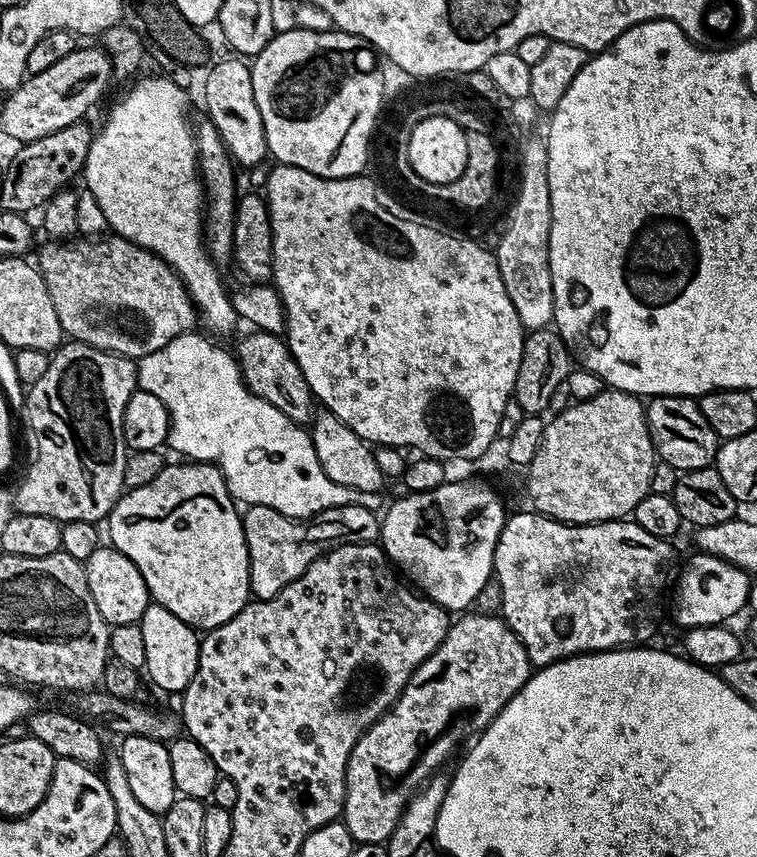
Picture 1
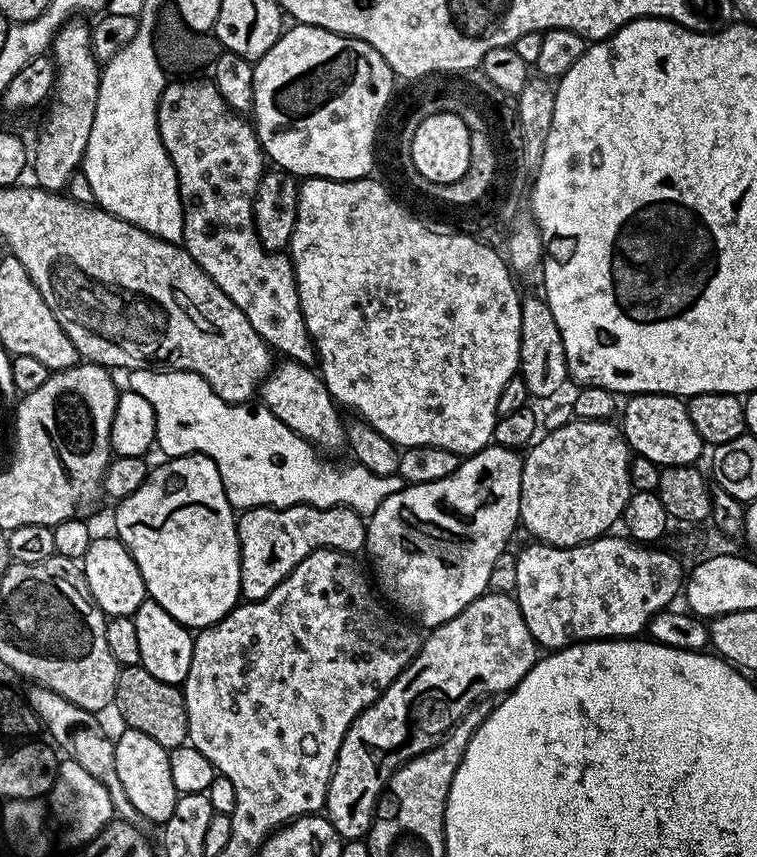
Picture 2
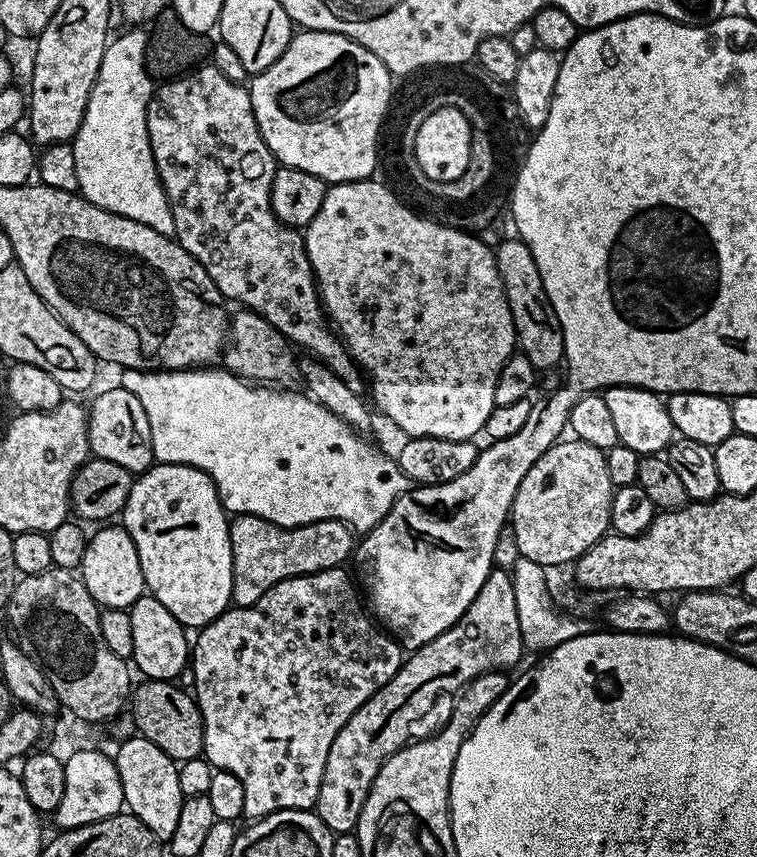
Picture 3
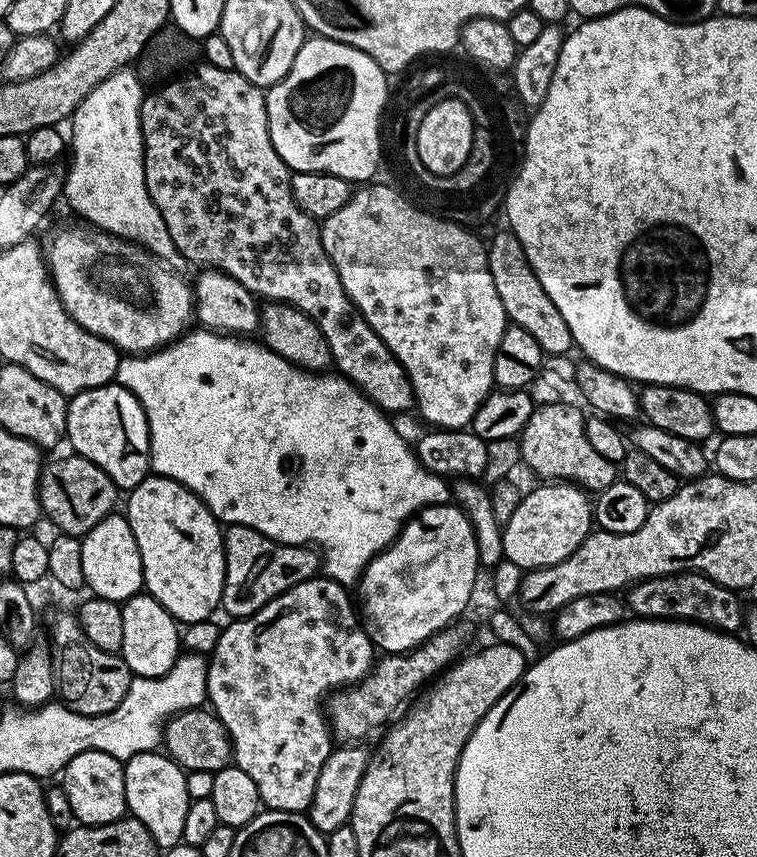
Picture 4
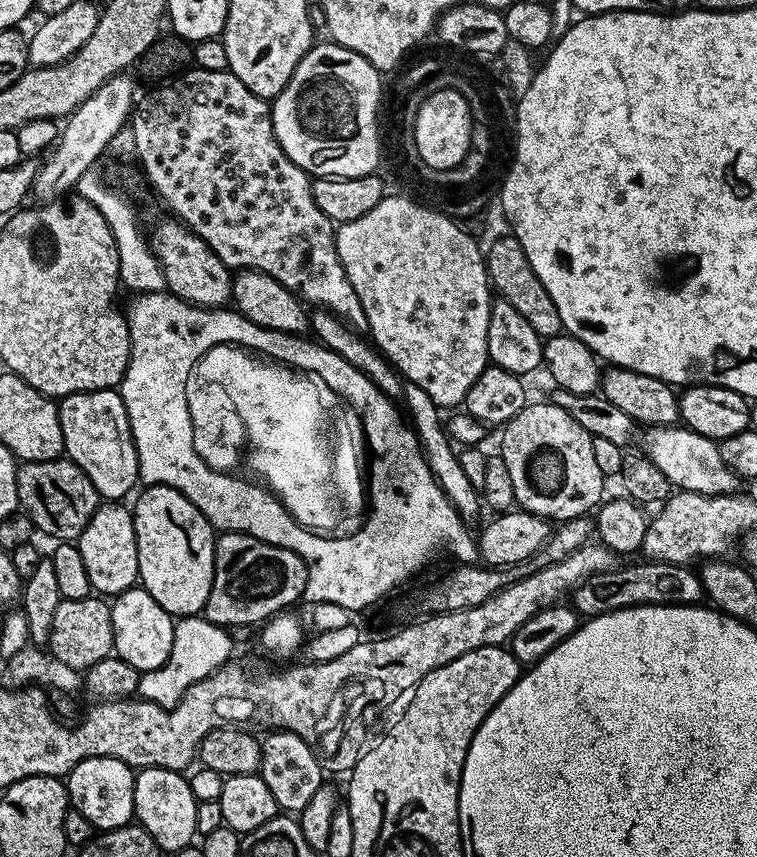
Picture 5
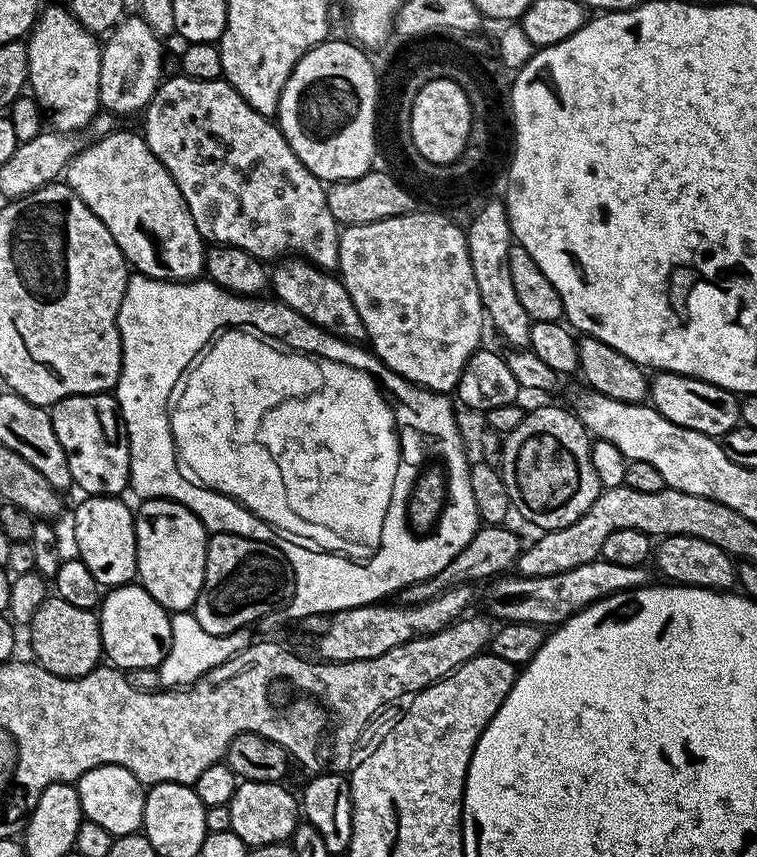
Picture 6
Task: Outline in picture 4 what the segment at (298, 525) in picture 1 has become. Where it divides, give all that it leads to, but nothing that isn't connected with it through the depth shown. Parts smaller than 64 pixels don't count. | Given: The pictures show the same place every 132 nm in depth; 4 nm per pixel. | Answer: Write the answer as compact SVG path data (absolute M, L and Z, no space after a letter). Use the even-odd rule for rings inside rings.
M229 524L224 532L224 589L220 599L223 611L228 611L229 617L232 618L254 614L258 610L262 610L262 606L266 606L266 602L278 598L278 594L298 586L298 582L313 579L321 568L322 556L315 547L303 544L279 544L277 540L271 540L266 534L262 534L250 526Z

